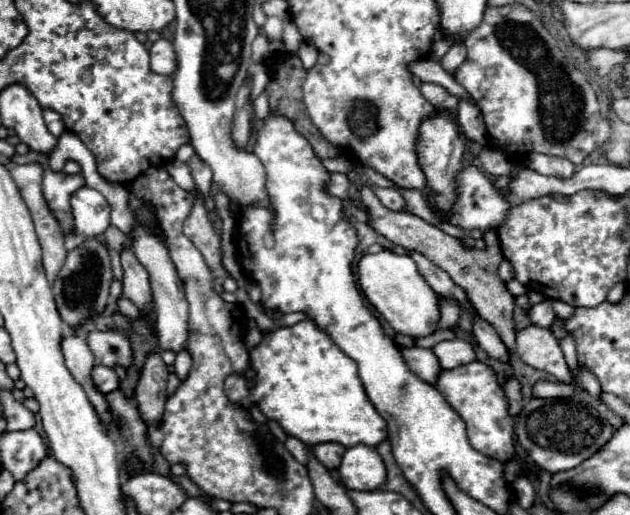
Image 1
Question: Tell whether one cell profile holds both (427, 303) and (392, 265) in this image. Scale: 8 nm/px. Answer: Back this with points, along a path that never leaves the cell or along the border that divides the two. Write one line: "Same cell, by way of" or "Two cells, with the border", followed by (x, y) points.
Same cell, by way of (395, 272)

